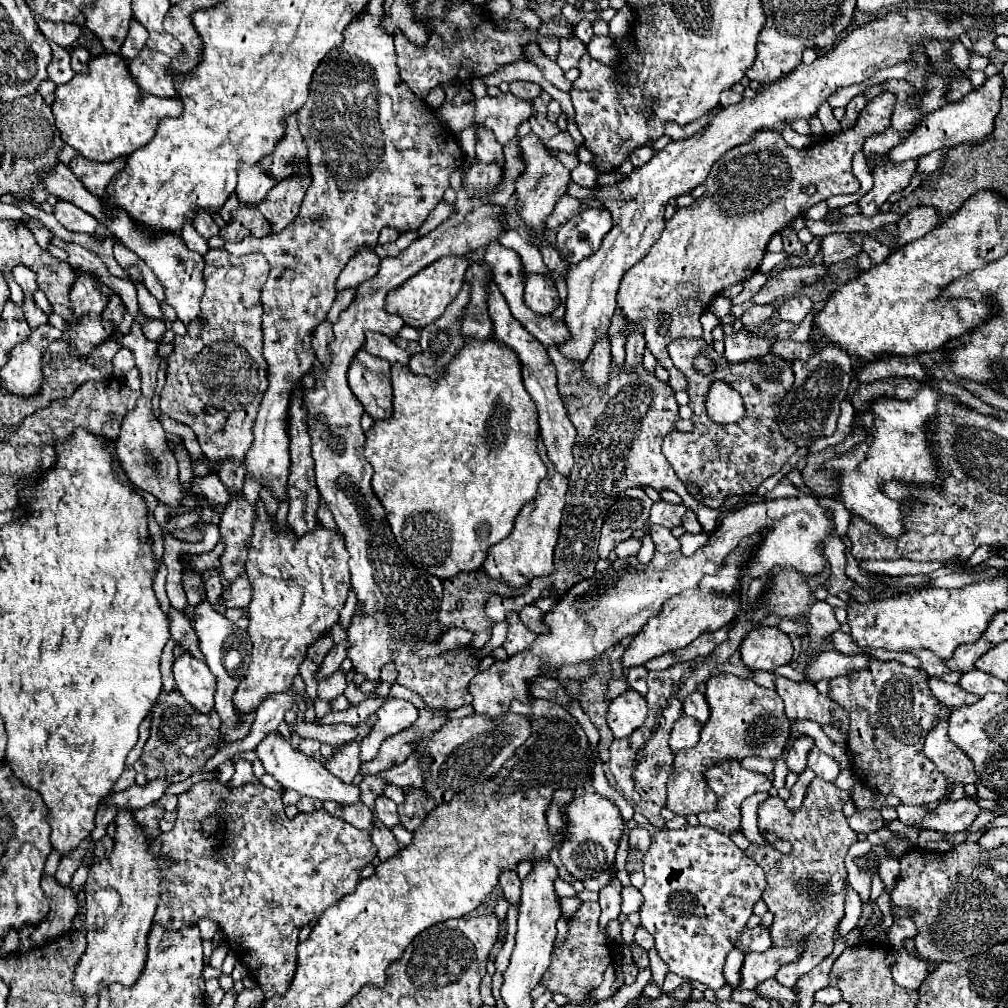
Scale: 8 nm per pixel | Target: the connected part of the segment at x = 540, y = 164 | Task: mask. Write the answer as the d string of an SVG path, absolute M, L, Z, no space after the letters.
M524 137L520 147L526 150L526 169L516 179L516 213L526 225L526 231L530 235L532 243L542 243L546 239L546 219L554 211L556 201L568 191L570 183L570 171L548 155L546 147L539 137Z

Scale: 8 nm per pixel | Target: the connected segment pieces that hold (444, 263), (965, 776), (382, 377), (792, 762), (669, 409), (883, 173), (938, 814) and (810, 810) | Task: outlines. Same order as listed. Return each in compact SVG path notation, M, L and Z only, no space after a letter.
M462 255L456 257L442 257L438 261L434 261L432 265L424 267L420 273L416 273L414 277L410 277L404 285L396 287L386 299L386 311L388 313L398 313L406 325L412 325L416 329L426 327L430 321L436 321L446 307L454 301L454 297L458 295L458 291L464 285L464 273L468 269L468 259Z
M938 719L934 729L928 733L926 737L926 743L924 743L924 751L926 751L926 757L930 757L934 761L934 765L938 765L938 771L946 773L950 785L948 785L948 791L954 783L976 783L976 771L974 771L974 761L956 745L952 743L952 739L948 737L948 719Z
M360 349L352 365L348 369L348 385L358 401L364 405L364 411L370 413L374 419L386 419L392 413L392 387L390 387L390 363L386 359L370 355L366 349Z
M798 737L794 745L788 749L788 769L802 773L806 769L806 759L812 747L814 747L812 737Z
M550 345L548 355L558 371L558 391L568 411L572 425L576 427L574 443L574 469L570 473L566 505L562 511L560 537L554 553L554 583L552 589L564 595L572 585L582 579L590 579L598 561L598 539L604 523L604 499L616 497L628 487L654 487L672 489L692 511L700 509L700 503L686 491L684 483L674 473L672 465L660 451L664 437L676 429L680 421L678 401L668 383L658 381L644 367L636 373L626 369L618 371L612 365L610 385L606 391L594 389L582 377L582 365L566 361L560 351Z
M916 161L902 165L902 169L874 169L874 187L860 199L860 209L864 215L876 215L880 205L890 199L890 195L900 193L908 187L916 171Z
M964 795L958 801L948 801L940 803L928 817L922 821L918 827L922 829L934 829L934 831L946 831L946 833L956 833L964 831L972 825L976 815L980 813L980 807L976 803L978 797Z
M814 777L808 785L800 809L788 809L780 797L768 797L758 807L758 827L766 835L772 831L776 839L788 841L792 845L788 855L780 853L772 841L766 841L764 847L752 843L746 849L746 855L758 861L766 873L768 887L764 893L764 903L774 915L772 945L804 947L796 961L782 965L776 973L776 979L786 987L794 987L802 975L810 973L832 953L834 933L838 931L838 923L844 919L848 887L848 871L844 859L850 845L858 839L842 813L842 807L848 799L850 791L842 791L834 783Z

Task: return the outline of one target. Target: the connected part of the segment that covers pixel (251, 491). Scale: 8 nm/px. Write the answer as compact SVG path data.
M251 477L245 478L243 493L248 502L253 503L254 505L259 499L260 490L260 485L258 485Z

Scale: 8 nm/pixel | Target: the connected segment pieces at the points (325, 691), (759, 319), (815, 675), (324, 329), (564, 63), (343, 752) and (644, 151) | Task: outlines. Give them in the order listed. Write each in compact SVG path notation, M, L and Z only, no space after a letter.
M338 671L334 677L328 677L324 683L318 683L318 699L330 701L342 695L344 689L346 689L346 677L342 671Z
M764 305L764 307L752 307L748 309L741 317L741 322L743 325L742 329L745 329L748 333L754 334L755 325L760 324L768 320L772 315L772 305Z
M822 651L806 665L806 677L810 683L818 683L820 679L834 679L840 675L848 675L854 671L866 669L870 657L866 653L844 655L840 651Z
M322 321L316 329L314 329L314 335L312 335L312 347L316 351L316 357L320 361L320 365L326 365L328 361L328 339L330 339L330 333L332 333L332 323L328 321Z
M576 35L560 39L560 55L556 63L560 65L562 71L570 71L572 67L578 67L582 55L586 55L586 45Z
M356 739L338 747L332 759L324 761L324 767L342 781L352 781L360 771L360 763L360 741Z
M638 147L636 151L632 151L632 155L630 155L630 161L632 161L632 165L634 167L642 167L644 163L648 163L650 159L652 159L652 155L654 155L656 151L652 149L652 147Z

